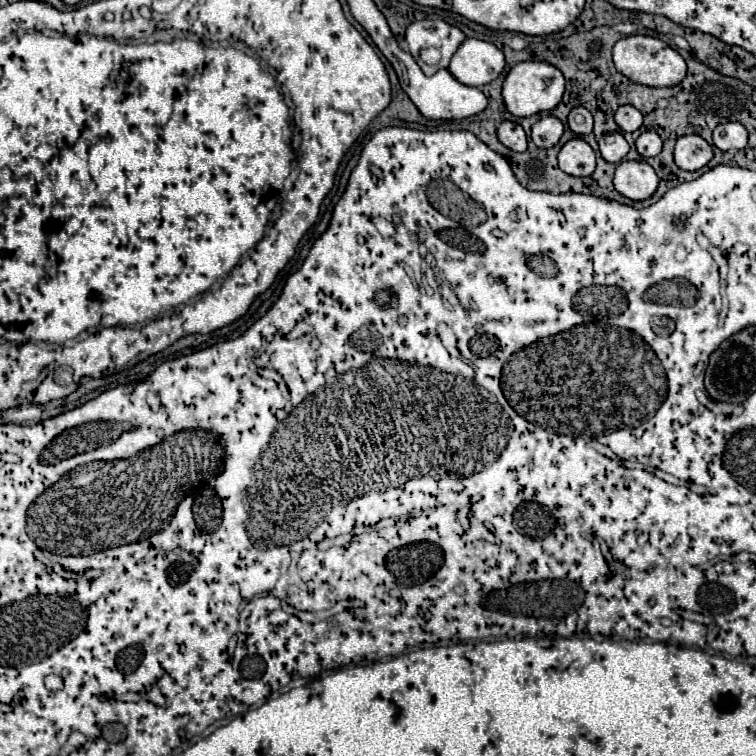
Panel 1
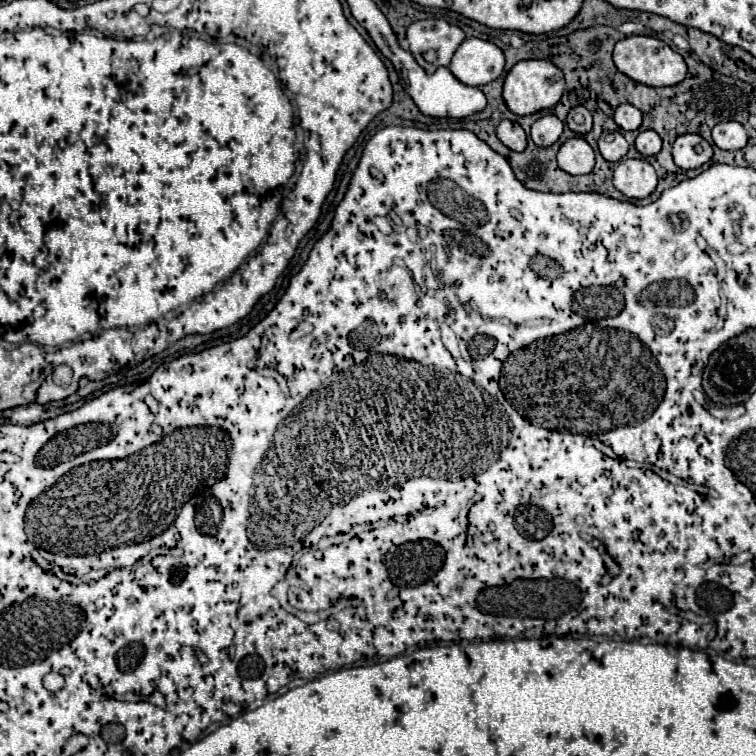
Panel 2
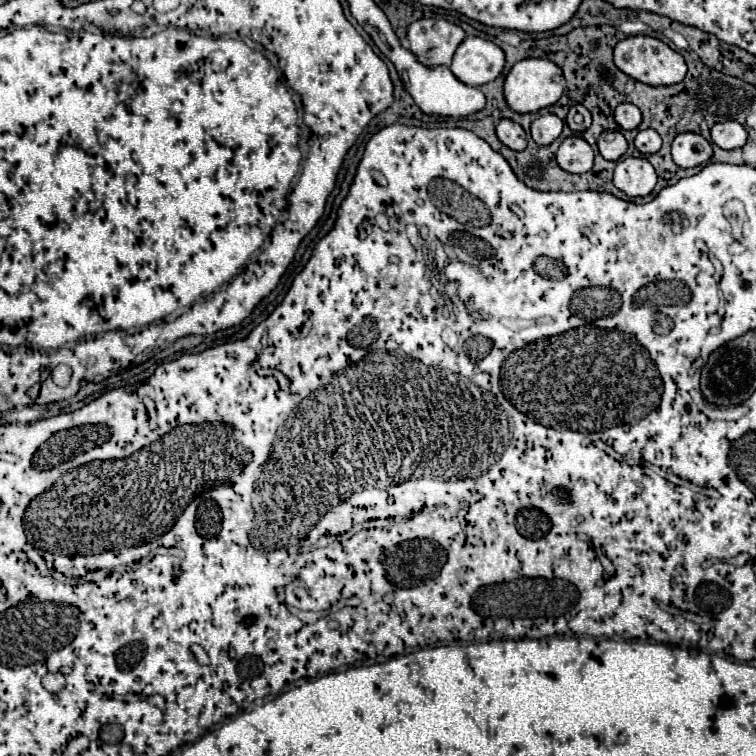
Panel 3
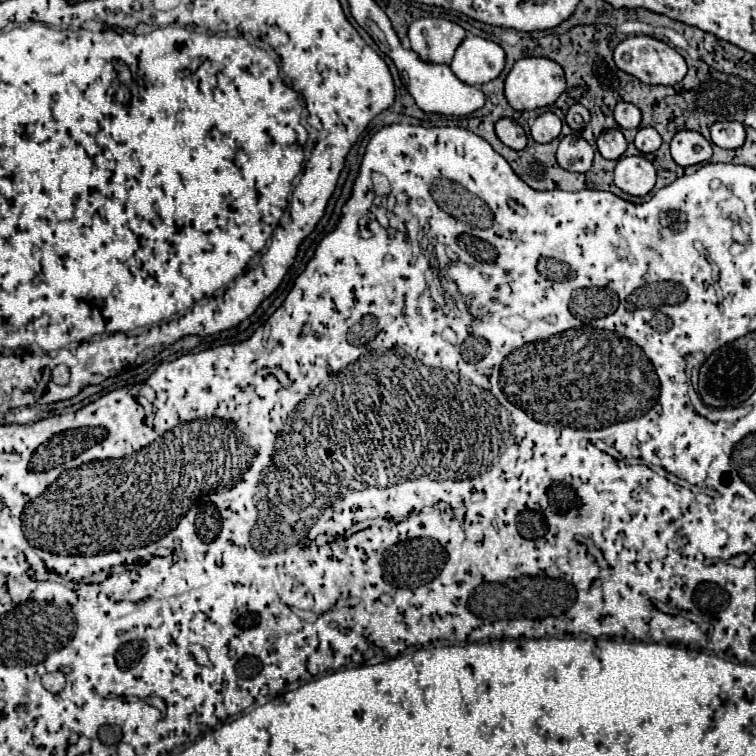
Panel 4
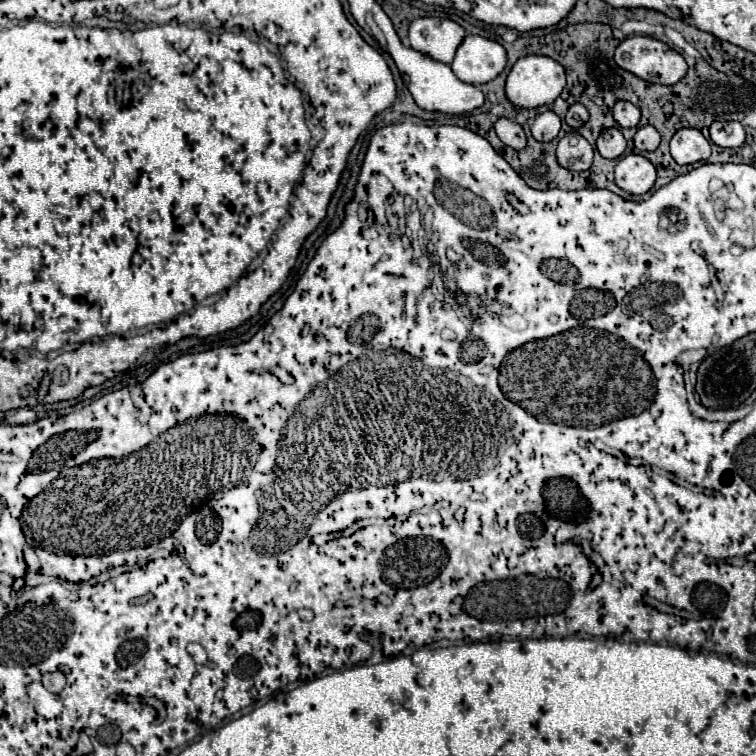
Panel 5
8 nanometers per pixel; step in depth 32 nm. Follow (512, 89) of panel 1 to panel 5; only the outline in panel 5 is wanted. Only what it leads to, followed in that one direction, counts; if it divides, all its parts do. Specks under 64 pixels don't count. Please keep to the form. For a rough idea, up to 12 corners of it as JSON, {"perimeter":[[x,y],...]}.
{"perimeter":[[548,56],[520,58],[508,78],[514,108],[552,104],[566,86]]}

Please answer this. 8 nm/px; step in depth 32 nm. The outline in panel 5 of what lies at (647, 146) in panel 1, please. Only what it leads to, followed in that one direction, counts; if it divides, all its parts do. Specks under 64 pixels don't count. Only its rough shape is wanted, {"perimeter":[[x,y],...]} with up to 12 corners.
{"perimeter":[[654,126],[638,128],[634,146],[652,152],[660,146]]}

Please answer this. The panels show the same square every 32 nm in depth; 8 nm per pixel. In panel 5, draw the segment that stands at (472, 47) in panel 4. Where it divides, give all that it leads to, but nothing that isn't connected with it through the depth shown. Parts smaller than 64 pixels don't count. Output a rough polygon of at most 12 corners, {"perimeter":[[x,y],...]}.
{"perimeter":[[466,36],[452,72],[486,84],[506,66],[506,50],[488,38]]}

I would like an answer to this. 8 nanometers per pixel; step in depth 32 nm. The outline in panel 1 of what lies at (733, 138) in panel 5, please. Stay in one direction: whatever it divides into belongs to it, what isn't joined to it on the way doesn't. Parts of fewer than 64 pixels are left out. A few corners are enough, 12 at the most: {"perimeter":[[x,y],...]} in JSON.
{"perimeter":[[740,122],[718,124],[712,140],[720,150],[742,150],[748,132]]}

